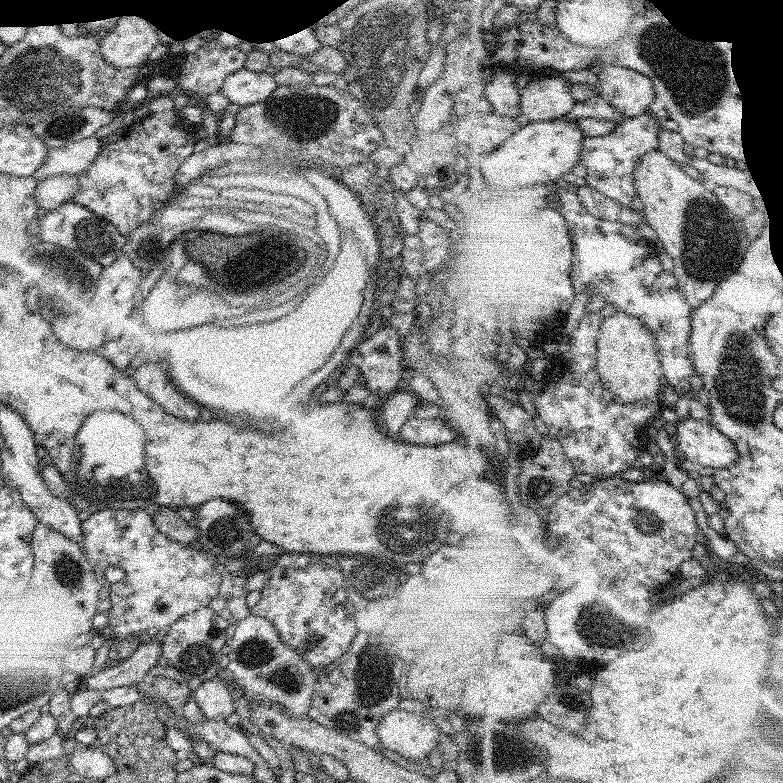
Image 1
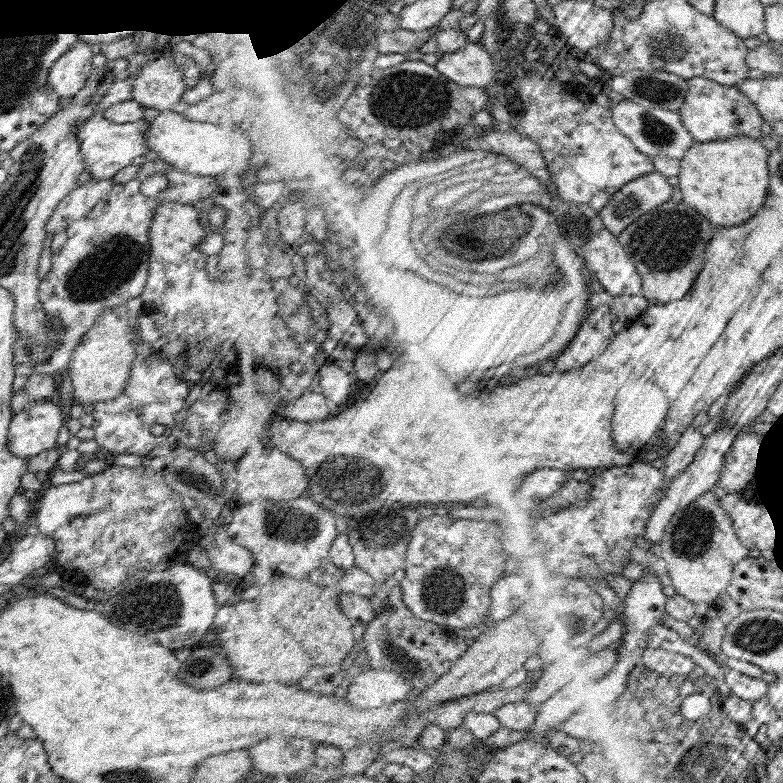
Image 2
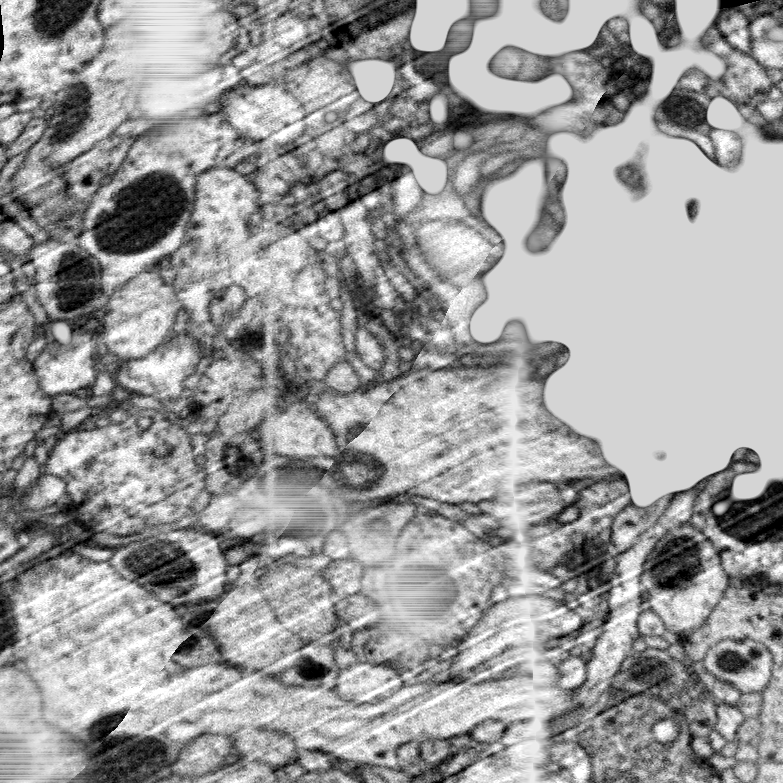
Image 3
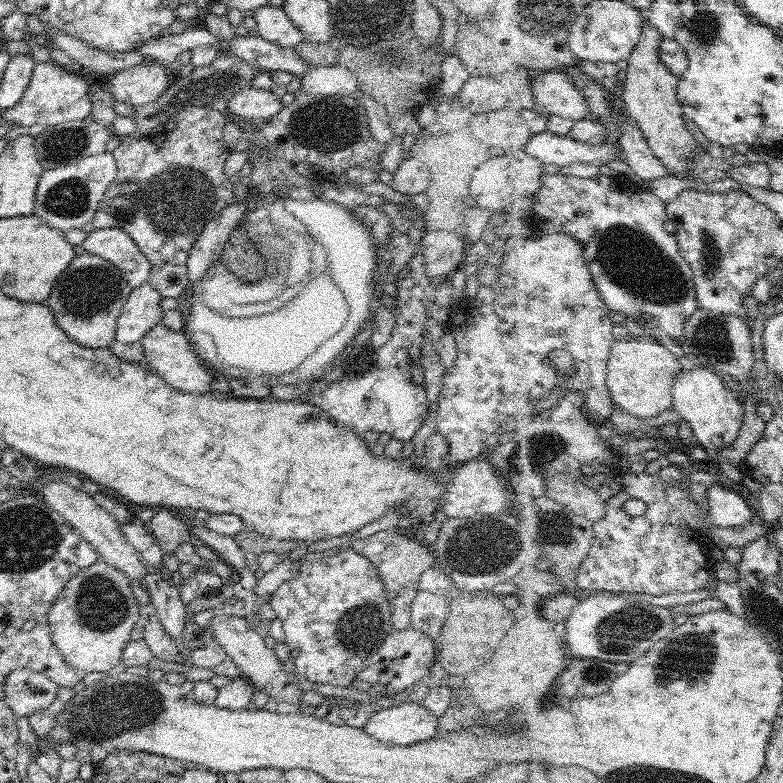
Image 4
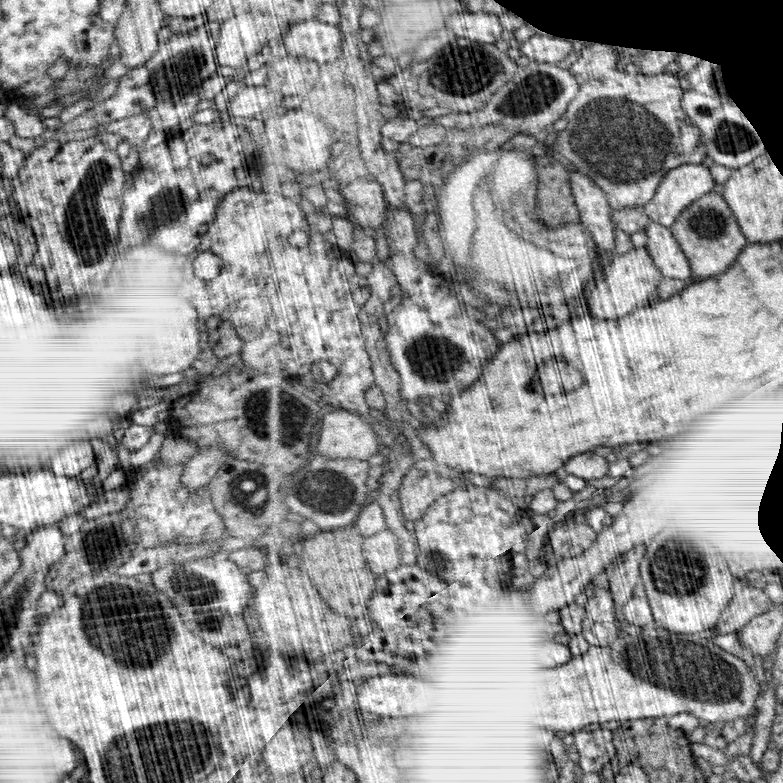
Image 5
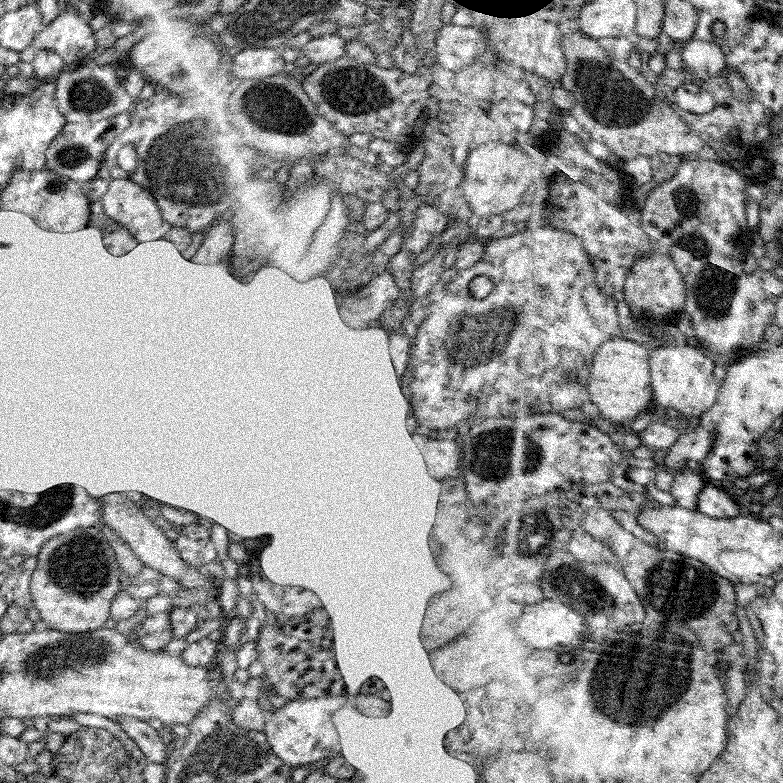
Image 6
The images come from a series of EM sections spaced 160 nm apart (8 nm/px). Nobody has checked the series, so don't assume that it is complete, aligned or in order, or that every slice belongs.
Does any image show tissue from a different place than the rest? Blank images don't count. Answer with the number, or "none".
none

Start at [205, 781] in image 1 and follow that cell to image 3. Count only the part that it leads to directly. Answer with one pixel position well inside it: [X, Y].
[571, 757]

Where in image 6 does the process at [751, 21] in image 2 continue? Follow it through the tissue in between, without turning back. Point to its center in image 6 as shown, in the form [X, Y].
[15, 31]

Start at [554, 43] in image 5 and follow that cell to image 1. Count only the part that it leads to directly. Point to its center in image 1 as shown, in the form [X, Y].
[246, 87]

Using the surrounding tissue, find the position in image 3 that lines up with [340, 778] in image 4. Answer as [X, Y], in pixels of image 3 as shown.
[445, 736]

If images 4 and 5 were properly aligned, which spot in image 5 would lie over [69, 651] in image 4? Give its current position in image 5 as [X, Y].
[707, 607]

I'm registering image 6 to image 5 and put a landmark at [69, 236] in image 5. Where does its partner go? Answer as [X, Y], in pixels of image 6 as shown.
[735, 283]

